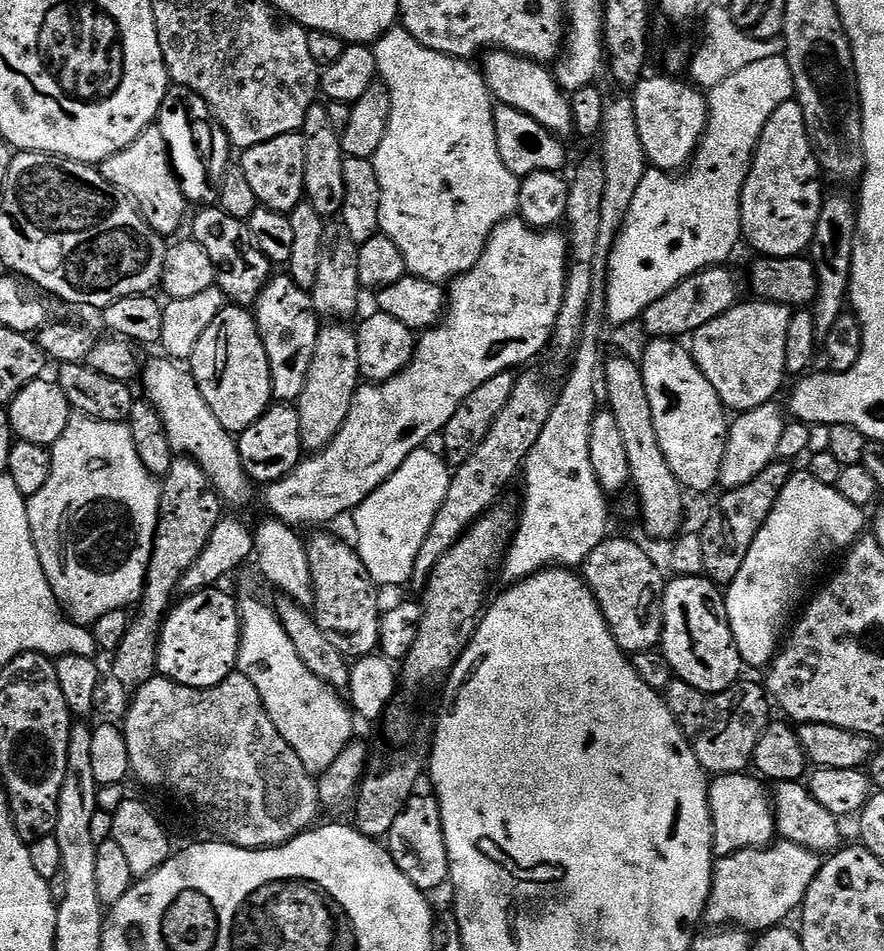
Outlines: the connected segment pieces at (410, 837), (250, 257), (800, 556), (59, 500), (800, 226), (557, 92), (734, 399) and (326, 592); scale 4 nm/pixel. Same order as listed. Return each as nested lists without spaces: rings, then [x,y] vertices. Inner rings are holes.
[[[417,794],[408,799],[394,826],[390,826],[386,847],[398,870],[402,870],[402,874],[406,874],[406,878],[410,878],[410,882],[414,882],[420,892],[432,894],[435,888],[443,884],[445,887],[449,883],[446,834],[442,826],[442,810],[435,795]]]
[[[204,206],[197,212],[200,213],[192,224],[190,236],[198,246],[206,250],[206,254],[210,254],[210,262],[214,262],[215,287],[222,289],[225,297],[237,305],[255,305],[260,291],[268,285],[273,275],[274,265],[264,257],[262,250],[258,250],[258,246],[254,246],[245,221],[230,218],[230,214],[223,212],[219,206]]]
[[[807,470],[793,471],[782,494],[778,494],[778,502],[774,502],[774,510],[770,510],[770,518],[766,518],[762,530],[758,530],[758,538],[754,538],[754,546],[750,546],[750,554],[746,554],[742,570],[738,570],[738,574],[726,588],[724,605],[741,665],[748,667],[749,664],[750,667],[761,670],[771,665],[797,615],[796,607],[805,603],[804,591],[807,590],[808,583],[823,570],[824,563],[831,556],[839,557],[847,553],[865,532],[865,509],[853,506],[848,499],[842,498],[836,487],[826,482],[818,482],[818,478],[811,476]]]
[[[77,415],[66,426],[66,430],[62,430],[62,438],[58,438],[58,442],[51,445],[50,451],[52,454],[50,479],[46,481],[46,486],[42,486],[42,490],[38,490],[38,494],[27,497],[30,530],[34,538],[34,546],[38,550],[38,558],[42,562],[42,570],[46,574],[61,608],[64,609],[64,615],[73,624],[90,626],[98,618],[102,618],[102,614],[110,614],[110,610],[131,609],[144,594],[144,583],[150,566],[152,547],[158,526],[158,514],[160,513],[160,484],[157,477],[151,476],[146,470],[146,466],[142,466],[142,458],[138,458],[138,450],[134,450],[134,438],[130,434],[127,423],[102,422],[101,420],[92,420],[89,416]]]
[[[794,98],[782,102],[782,106],[778,106],[778,110],[770,114],[770,122],[766,122],[762,130],[752,157],[752,169],[748,171],[740,195],[740,231],[746,244],[748,240],[749,246],[760,256],[799,256],[807,253],[826,195],[826,189],[820,185],[820,180],[822,181],[820,163],[812,153],[812,143],[806,134],[806,118],[802,114],[802,106]]]
[[[492,52],[487,56],[489,57],[482,63],[482,75],[488,83],[488,91],[492,93],[493,101],[534,118],[534,122],[538,122],[555,136],[568,138],[568,135],[573,135],[569,97],[556,85],[555,75],[545,65],[512,53]]]
[[[753,299],[751,303],[734,305],[726,314],[714,318],[714,322],[706,322],[706,326],[699,328],[690,337],[691,354],[702,374],[706,374],[706,382],[714,386],[725,409],[732,411],[733,408],[736,414],[775,401],[780,387],[786,381],[786,330],[790,330],[793,309],[784,304],[771,304],[768,300]]]
[[[316,530],[306,540],[306,558],[310,558],[310,578],[312,589],[316,595],[314,615],[322,634],[343,655],[349,658],[371,656],[380,647],[380,618],[382,607],[376,597],[377,585],[373,584],[366,566],[362,562],[359,552],[353,545],[337,540],[328,530]]]

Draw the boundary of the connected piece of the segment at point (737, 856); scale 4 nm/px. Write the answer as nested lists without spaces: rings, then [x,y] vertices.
[[[780,840],[767,848],[751,848],[719,857],[712,870],[707,923],[735,926],[752,934],[783,925],[787,921],[784,919],[803,905],[810,882],[814,882],[821,863],[817,853],[789,840]]]

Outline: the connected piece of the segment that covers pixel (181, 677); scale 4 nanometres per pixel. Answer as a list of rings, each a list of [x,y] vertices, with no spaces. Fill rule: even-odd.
[[[217,586],[184,596],[181,604],[179,601],[169,611],[164,626],[160,629],[156,659],[156,671],[159,675],[166,676],[175,684],[182,686],[209,688],[218,686],[218,682],[226,682],[226,678],[237,671],[236,663],[240,649],[240,605],[235,595],[232,597],[222,589],[223,587]]]

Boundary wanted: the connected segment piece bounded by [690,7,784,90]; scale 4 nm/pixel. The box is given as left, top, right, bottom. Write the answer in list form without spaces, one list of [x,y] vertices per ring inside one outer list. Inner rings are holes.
[[[727,7],[712,8],[703,13],[704,20],[704,37],[700,40],[700,49],[690,56],[690,77],[691,83],[701,90],[711,90],[730,74],[738,74],[738,70],[745,69],[746,66],[753,65],[754,62],[762,62],[762,58],[774,58],[784,54],[784,37],[783,35],[775,36],[769,40],[759,40],[750,38],[734,22],[731,11]]]

